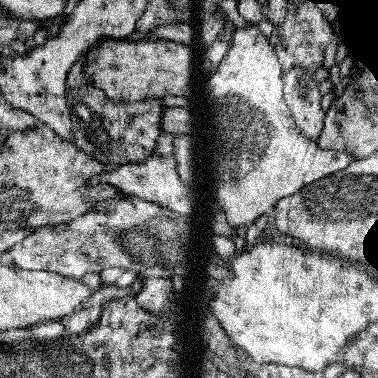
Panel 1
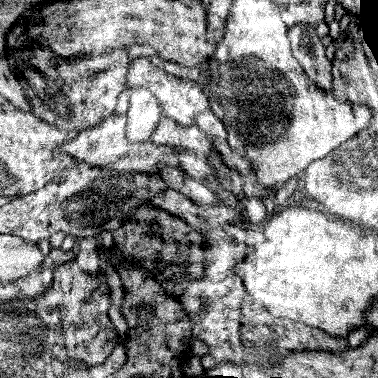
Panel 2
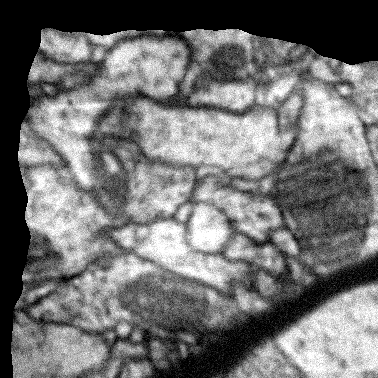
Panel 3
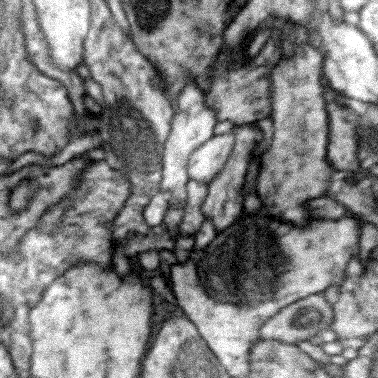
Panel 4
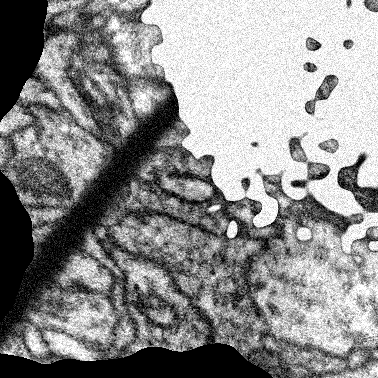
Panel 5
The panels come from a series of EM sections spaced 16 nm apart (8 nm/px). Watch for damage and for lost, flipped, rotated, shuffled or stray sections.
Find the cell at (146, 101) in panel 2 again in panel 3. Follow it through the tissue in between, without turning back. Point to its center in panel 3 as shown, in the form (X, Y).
(210, 230)

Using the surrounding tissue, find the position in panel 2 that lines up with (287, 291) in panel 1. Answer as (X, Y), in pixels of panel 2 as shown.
(309, 254)

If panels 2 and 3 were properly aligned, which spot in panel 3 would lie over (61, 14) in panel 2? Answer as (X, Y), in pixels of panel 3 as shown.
(151, 115)

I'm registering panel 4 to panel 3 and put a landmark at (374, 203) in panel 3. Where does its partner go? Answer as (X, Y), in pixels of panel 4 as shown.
(250, 309)

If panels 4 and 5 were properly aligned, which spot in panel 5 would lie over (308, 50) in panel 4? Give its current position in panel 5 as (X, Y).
(106, 29)

